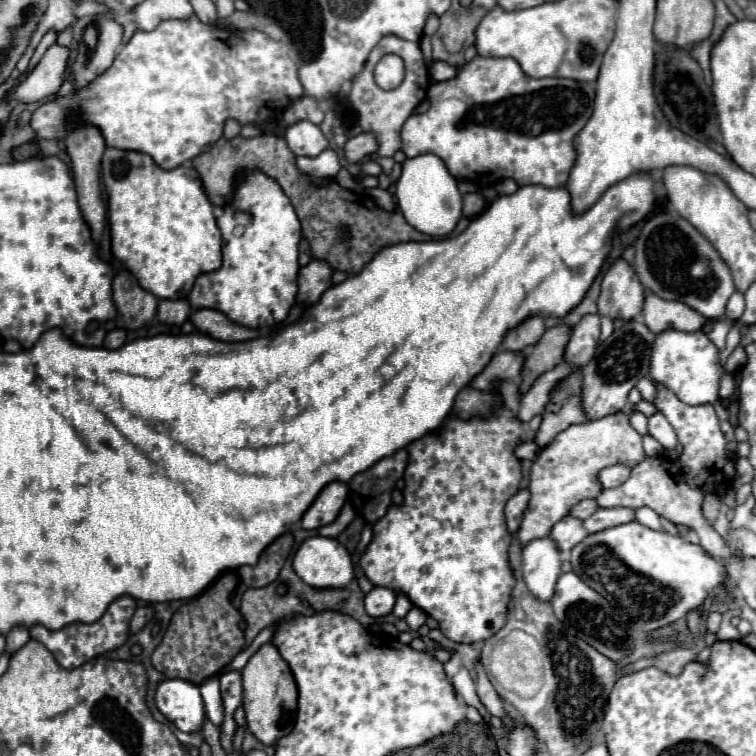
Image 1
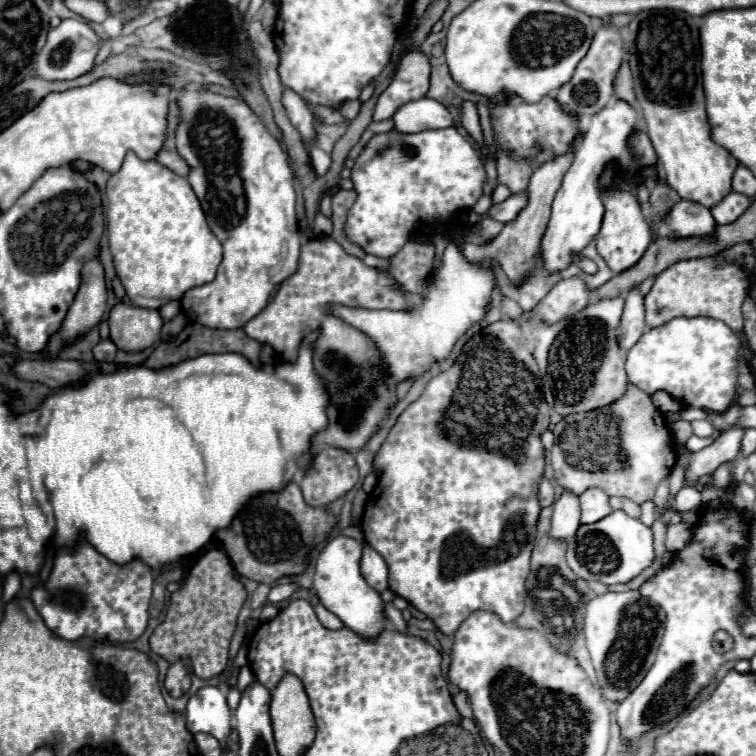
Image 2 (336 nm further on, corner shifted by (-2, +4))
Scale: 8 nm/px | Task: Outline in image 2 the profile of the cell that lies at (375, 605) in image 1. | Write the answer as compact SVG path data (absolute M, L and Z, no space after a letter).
M364 546L362 574L376 592L384 592L388 588L388 566L384 558L380 558L380 554L376 554L370 546Z

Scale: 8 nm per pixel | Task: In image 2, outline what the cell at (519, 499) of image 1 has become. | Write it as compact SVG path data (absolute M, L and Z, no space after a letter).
M542 480L540 482L540 488L538 488L538 498L540 498L540 506L546 508L554 502L554 488L548 480Z

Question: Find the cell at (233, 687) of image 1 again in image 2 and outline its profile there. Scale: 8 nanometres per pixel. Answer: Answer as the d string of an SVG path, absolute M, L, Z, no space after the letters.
M242 666L240 674L238 674L238 690L244 692L248 686L252 686L252 682L254 682L254 674L252 674L250 666Z

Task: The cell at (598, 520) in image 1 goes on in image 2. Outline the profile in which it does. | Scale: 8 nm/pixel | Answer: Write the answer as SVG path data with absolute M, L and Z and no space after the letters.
M732 428L728 432L722 432L710 446L698 452L690 452L684 472L684 486L696 486L698 478L702 478L704 474L712 474L720 464L734 460L740 450L742 434L742 428Z

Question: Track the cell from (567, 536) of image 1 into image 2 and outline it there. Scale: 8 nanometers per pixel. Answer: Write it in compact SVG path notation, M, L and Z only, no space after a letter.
M588 488L584 494L580 494L580 508L582 508L580 524L594 524L612 512L608 496L600 488Z

